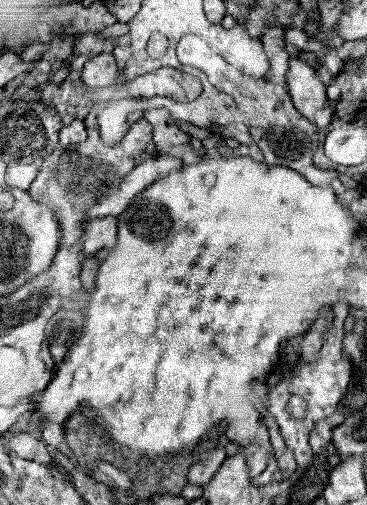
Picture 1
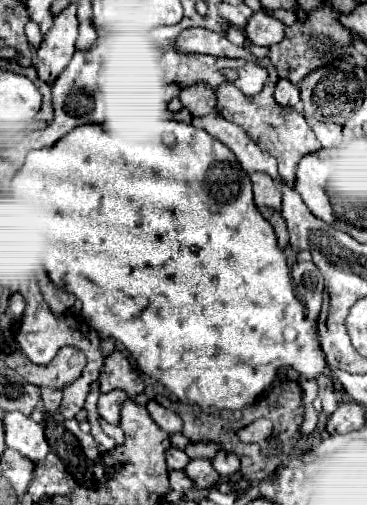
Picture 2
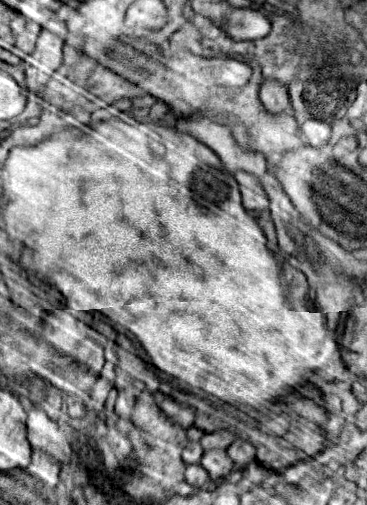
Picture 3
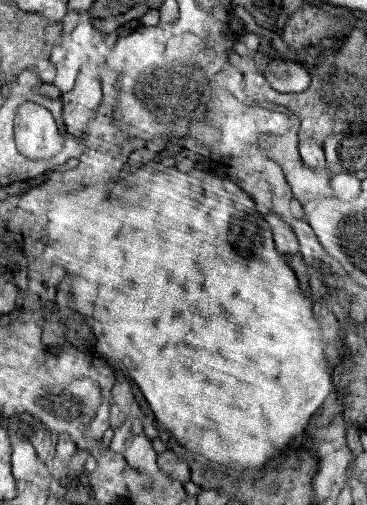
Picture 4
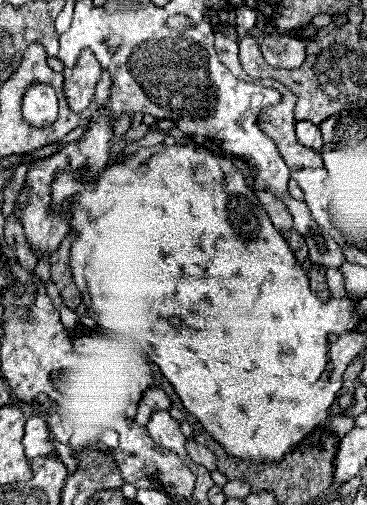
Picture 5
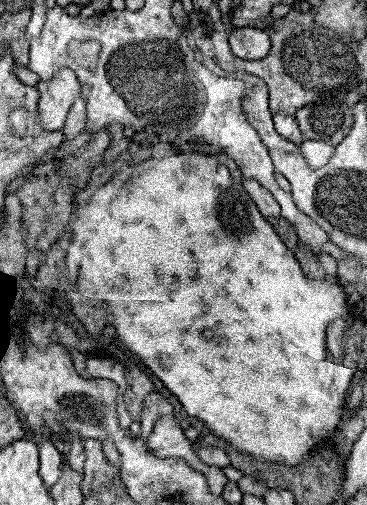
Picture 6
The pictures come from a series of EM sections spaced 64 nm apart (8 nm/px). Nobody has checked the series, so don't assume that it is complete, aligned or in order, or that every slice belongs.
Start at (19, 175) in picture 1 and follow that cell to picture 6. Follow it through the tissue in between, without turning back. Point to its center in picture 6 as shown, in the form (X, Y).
(315, 154)

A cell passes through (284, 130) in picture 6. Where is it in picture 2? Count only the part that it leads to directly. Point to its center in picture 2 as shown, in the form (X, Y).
(287, 94)

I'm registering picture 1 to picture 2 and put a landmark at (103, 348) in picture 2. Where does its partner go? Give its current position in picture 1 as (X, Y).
(262, 390)

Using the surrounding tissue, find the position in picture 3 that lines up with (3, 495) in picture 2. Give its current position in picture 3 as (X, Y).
(30, 499)

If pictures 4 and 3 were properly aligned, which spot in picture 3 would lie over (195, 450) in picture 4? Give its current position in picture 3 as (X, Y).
(198, 397)

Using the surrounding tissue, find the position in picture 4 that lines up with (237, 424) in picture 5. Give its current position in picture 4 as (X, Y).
(211, 437)

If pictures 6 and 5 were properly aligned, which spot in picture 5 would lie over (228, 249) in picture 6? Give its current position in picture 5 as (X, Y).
(240, 256)

